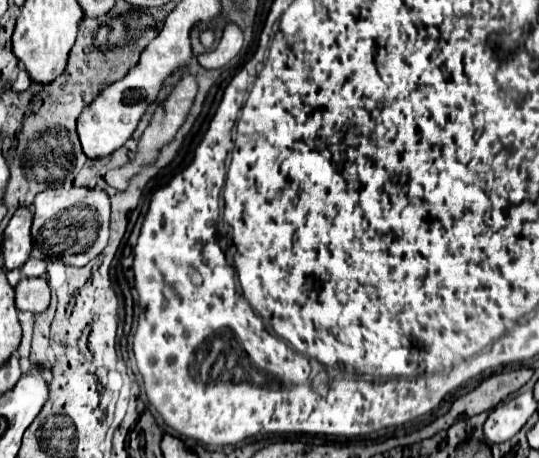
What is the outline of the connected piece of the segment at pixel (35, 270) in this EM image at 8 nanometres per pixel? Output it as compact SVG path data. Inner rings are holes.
M30 257L24 265L22 265L22 273L24 277L42 277L46 273L46 263L42 259Z

